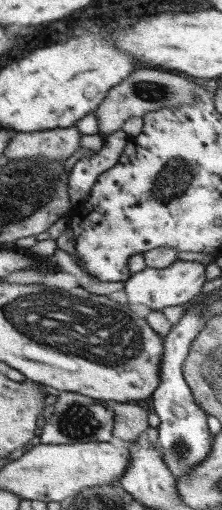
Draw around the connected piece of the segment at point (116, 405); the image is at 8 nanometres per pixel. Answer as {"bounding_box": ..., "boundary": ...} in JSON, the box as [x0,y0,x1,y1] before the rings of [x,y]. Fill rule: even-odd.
{"bounding_box":[110,402,148,442],"boundary":[[[113,402],[110,405],[114,414],[113,435],[122,440],[132,442],[145,434],[148,424],[148,415],[145,408],[137,402]]]}

